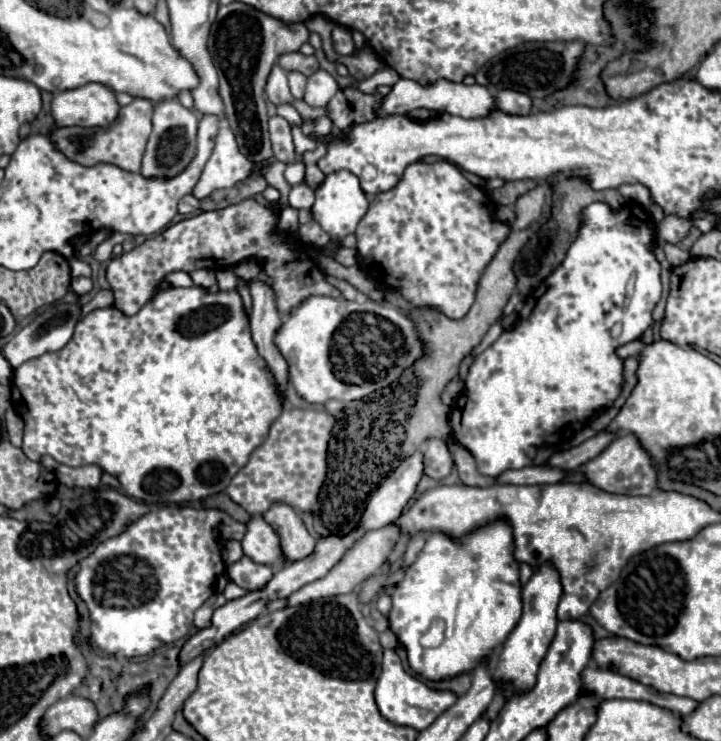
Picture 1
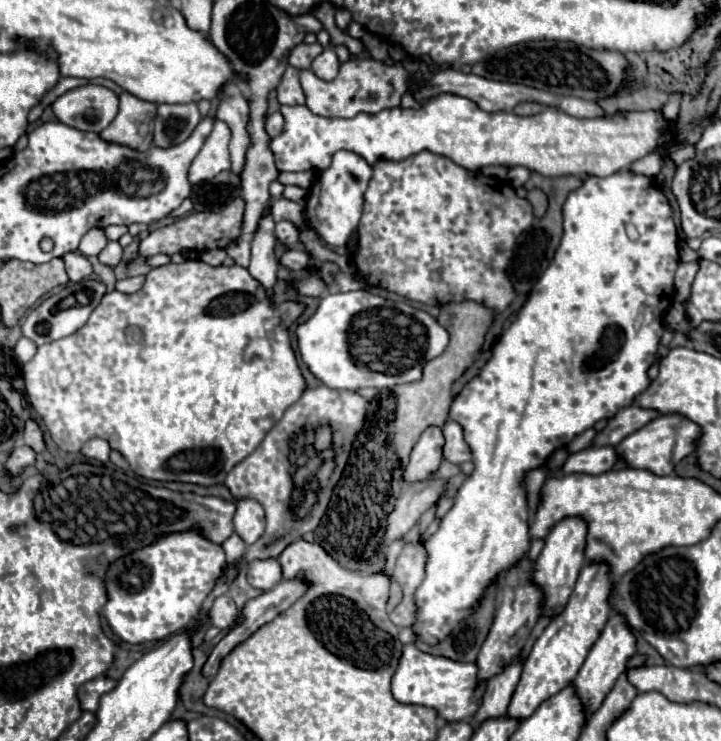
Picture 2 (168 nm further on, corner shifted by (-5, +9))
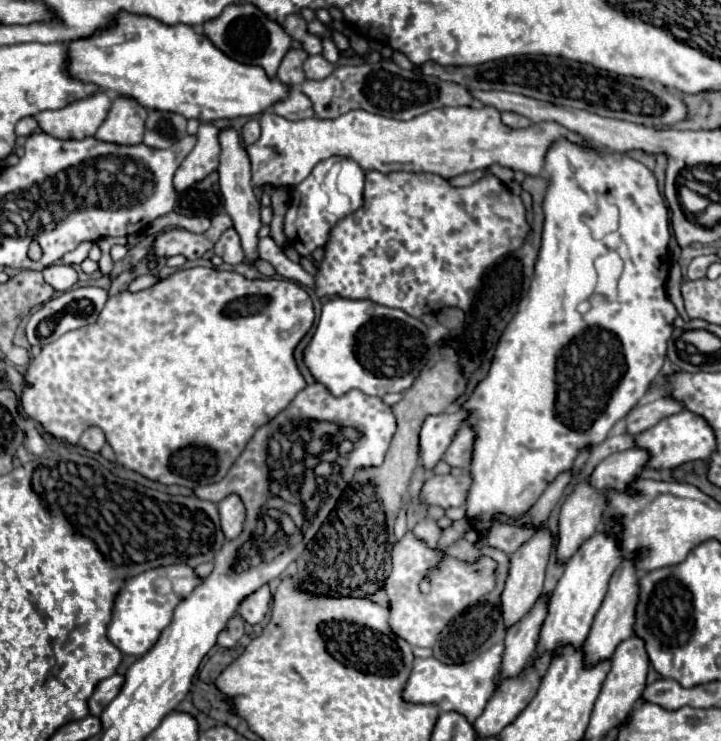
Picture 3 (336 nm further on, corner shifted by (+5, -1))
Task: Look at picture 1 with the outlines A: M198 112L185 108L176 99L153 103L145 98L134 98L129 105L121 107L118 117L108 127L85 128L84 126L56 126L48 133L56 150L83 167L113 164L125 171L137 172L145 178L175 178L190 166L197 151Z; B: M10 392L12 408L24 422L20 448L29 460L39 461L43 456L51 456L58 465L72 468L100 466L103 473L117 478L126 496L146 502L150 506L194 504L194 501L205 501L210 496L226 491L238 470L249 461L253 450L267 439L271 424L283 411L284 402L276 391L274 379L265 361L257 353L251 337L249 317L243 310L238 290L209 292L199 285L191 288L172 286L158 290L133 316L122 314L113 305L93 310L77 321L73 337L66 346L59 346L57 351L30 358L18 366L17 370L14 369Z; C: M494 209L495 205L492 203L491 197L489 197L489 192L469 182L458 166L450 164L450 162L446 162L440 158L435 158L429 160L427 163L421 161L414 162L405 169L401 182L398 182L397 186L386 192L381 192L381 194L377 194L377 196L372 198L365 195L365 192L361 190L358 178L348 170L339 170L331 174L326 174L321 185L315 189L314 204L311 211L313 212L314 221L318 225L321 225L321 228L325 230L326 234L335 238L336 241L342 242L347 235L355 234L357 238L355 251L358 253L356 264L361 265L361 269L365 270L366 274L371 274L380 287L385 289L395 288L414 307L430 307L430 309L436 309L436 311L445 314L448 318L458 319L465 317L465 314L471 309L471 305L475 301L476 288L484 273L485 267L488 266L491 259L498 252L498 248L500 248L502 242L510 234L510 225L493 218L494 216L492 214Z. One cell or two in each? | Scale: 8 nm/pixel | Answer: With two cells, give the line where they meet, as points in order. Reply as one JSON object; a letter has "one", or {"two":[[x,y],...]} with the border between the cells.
{"A":{"two":[[154,103],[151,115],[151,131],[142,155],[140,172]]},"B":"one","C":{"two":[[371,198],[366,212],[358,221],[354,233]]}}

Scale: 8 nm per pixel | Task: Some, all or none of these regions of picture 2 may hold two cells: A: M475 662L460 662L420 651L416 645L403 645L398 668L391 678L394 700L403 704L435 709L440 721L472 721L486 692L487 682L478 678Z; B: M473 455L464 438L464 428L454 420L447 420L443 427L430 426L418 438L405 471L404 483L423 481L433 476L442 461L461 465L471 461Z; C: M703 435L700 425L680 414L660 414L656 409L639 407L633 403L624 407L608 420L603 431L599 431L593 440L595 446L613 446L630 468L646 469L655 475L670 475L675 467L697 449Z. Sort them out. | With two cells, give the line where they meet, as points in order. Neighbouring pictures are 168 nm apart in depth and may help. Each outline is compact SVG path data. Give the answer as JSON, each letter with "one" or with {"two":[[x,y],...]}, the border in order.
{"A":"one","B":{"two":[[443,427],[444,443],[443,459]]},"C":{"two":[[661,414],[628,434],[615,446]]}}

